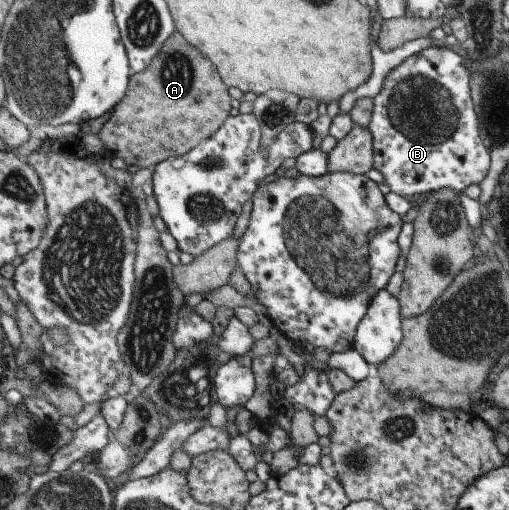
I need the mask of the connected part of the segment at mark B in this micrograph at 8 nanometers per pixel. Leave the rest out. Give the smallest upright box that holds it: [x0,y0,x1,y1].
[366,46,489,197]

